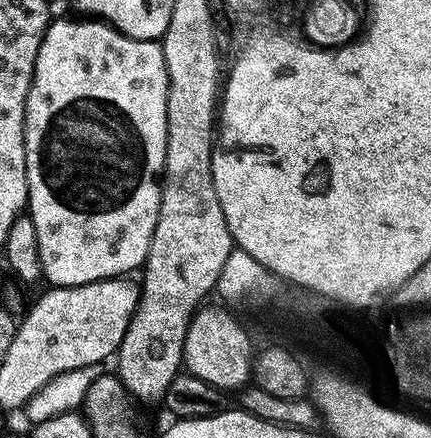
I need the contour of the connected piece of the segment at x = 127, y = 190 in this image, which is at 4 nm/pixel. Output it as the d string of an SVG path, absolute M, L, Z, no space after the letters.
M76 17L77 19L61 19L50 22L48 31L45 32L45 40L39 49L39 57L35 65L33 75L33 88L29 94L29 104L25 110L25 148L27 149L27 177L29 178L29 205L28 214L33 217L33 224L39 233L39 253L41 254L41 270L46 280L50 279L53 287L82 287L92 283L101 283L104 279L119 279L132 276L132 271L140 272L149 261L149 250L155 237L155 229L159 225L159 213L161 212L161 188L165 174L165 162L167 161L167 137L169 136L169 122L167 121L167 109L169 108L169 74L167 73L167 61L165 60L165 48L160 42L148 43L127 37L123 32L116 31L107 23L102 23L92 17Z

